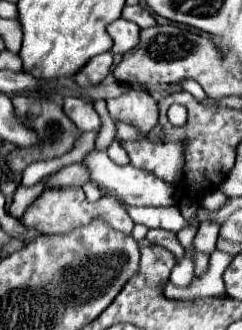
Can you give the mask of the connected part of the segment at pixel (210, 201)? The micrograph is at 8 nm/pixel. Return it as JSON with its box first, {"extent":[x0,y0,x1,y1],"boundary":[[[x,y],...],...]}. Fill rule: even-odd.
{"extent":[200,190,226,210],"boundary":[[[216,190],[214,194],[206,194],[206,198],[202,198],[200,206],[206,208],[206,210],[216,210],[216,208],[220,208],[224,202],[226,202],[226,196],[224,196],[220,190]]]}

